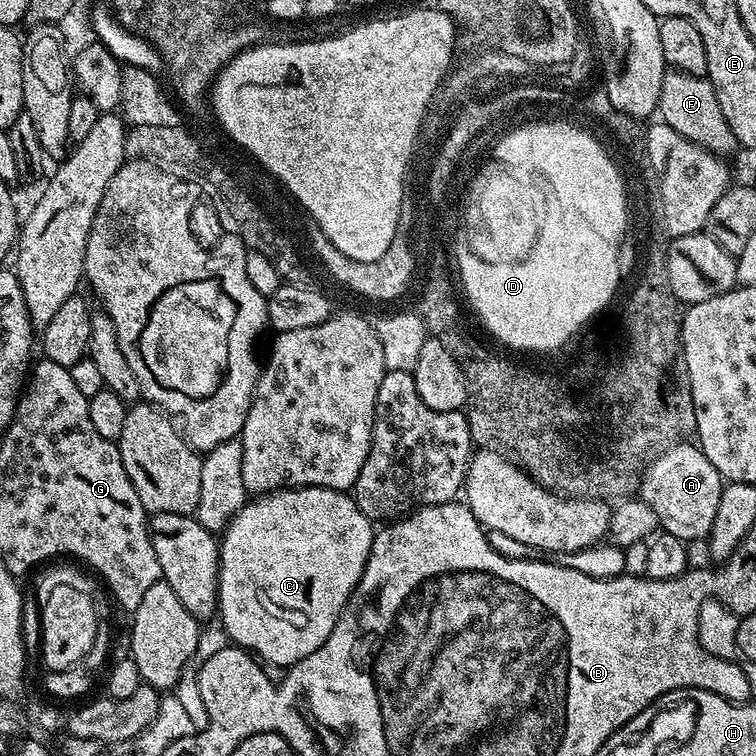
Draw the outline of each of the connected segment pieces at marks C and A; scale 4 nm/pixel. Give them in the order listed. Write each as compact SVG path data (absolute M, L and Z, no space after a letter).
M282 488L278 492L270 492L263 496L249 499L244 508L224 529L219 537L220 546L220 581L216 591L216 602L218 605L218 624L223 628L227 639L233 645L245 650L251 650L261 661L272 664L284 664L291 666L298 663L302 658L314 654L326 638L334 630L342 610L352 597L353 590L364 573L364 567L368 564L370 550L372 549L372 537L374 535L373 521L357 506L355 499L348 492L335 492L329 488Z
M672 442L667 445L668 456L660 456L638 480L639 499L650 506L656 515L656 523L674 538L688 541L708 537L714 526L714 514L718 514L718 498L724 484L714 470L710 458L695 443Z

